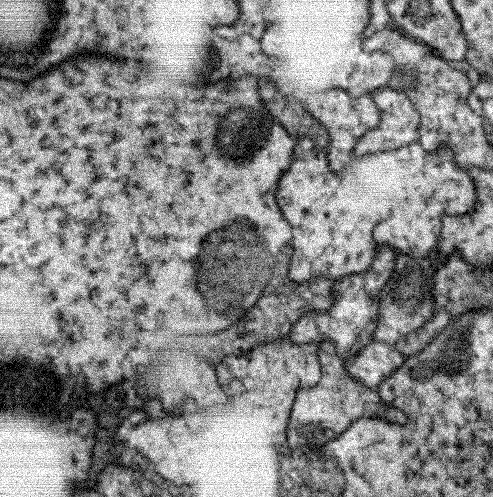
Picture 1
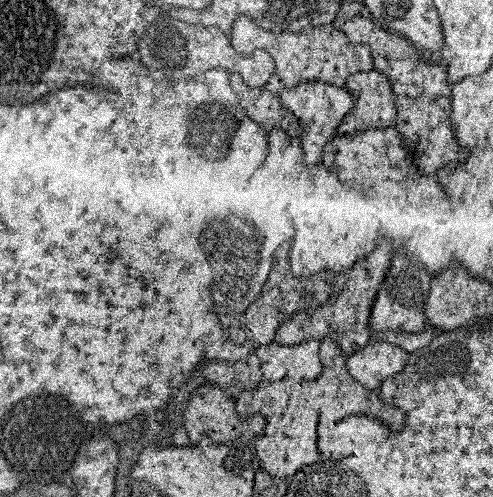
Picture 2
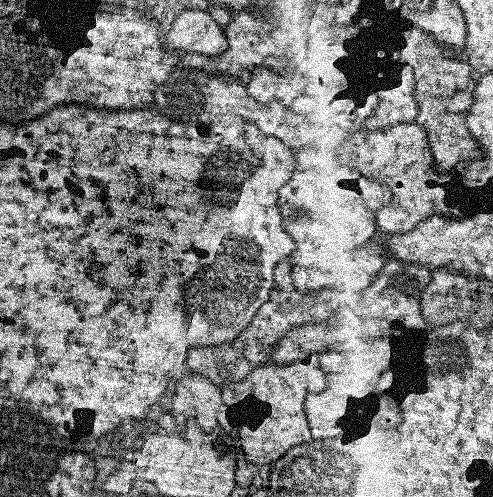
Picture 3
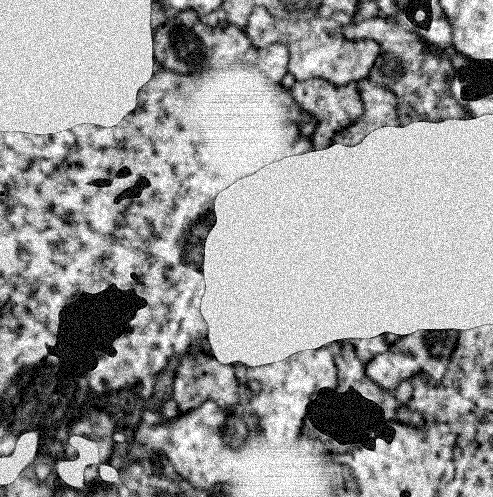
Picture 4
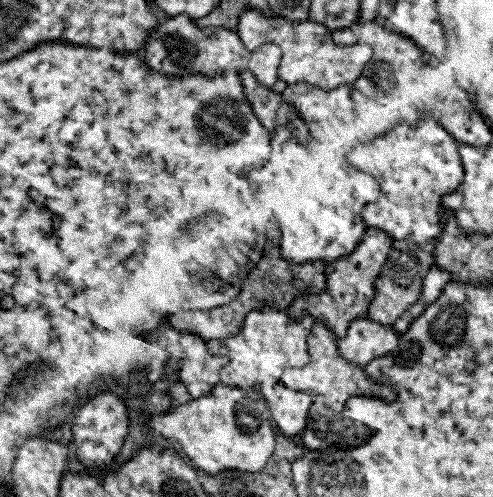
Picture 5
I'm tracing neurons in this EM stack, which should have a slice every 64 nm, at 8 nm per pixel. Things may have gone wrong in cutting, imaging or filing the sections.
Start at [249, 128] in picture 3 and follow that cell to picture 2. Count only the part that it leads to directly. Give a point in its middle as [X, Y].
[258, 104]

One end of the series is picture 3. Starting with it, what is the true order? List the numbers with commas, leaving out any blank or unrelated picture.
3, 2, 1, 4, 5

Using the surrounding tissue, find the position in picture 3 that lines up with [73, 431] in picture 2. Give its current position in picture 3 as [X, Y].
[48, 439]

